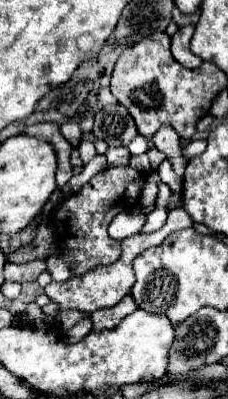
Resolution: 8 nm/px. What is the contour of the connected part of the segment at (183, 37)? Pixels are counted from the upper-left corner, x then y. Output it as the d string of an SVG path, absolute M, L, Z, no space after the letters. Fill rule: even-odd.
M187 25L187 27L181 27L171 39L173 39L173 43L171 43L171 53L173 53L173 57L179 61L179 63L183 63L187 69L197 69L203 61L199 59L199 57L195 57L193 53L191 53L191 49L189 49L189 41L191 41L191 37L193 37L193 31L195 31L195 27L193 25Z

